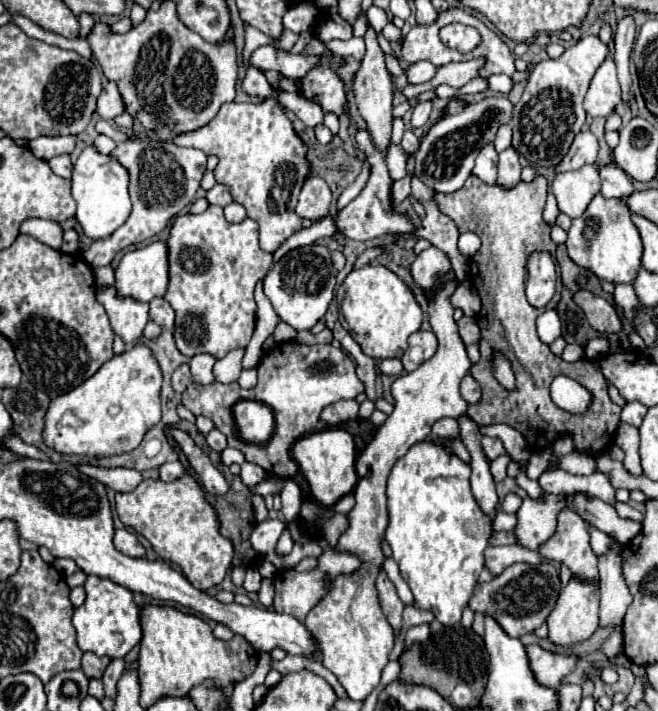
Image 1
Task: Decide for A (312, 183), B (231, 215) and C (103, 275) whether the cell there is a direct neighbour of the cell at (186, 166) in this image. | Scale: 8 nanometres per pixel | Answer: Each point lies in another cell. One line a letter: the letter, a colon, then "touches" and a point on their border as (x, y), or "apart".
A: apart
B: apart
C: touches (101, 266)

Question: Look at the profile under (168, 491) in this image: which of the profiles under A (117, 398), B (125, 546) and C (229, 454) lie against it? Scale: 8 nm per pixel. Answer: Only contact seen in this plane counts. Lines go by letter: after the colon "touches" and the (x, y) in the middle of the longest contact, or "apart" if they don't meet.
A: apart
B: touches (130, 529)
C: apart

